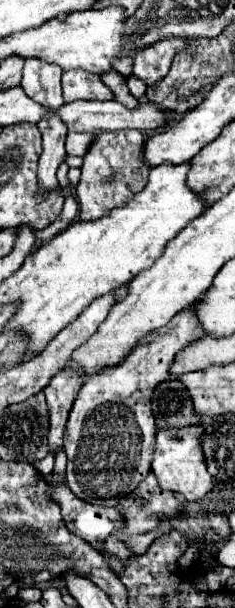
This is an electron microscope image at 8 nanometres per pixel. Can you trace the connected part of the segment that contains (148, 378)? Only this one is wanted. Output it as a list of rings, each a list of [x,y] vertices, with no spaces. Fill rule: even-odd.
[[[185,308],[167,326],[137,344],[137,348],[127,356],[127,362],[85,378],[63,436],[63,450],[67,454],[67,486],[77,498],[87,500],[89,504],[117,506],[121,498],[131,494],[147,478],[157,434],[151,412],[153,390],[157,384],[167,380],[175,352],[203,336],[195,308]]]

